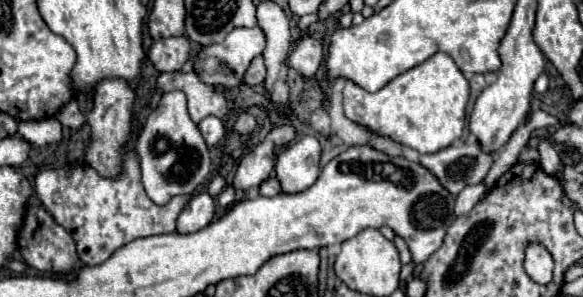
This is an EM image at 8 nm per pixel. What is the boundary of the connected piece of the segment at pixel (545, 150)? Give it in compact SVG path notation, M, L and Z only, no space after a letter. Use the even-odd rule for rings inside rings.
M546 140L540 144L540 168L548 176L554 176L554 178L562 180L562 162L560 162L560 156L554 150L554 146L550 142L546 142Z

